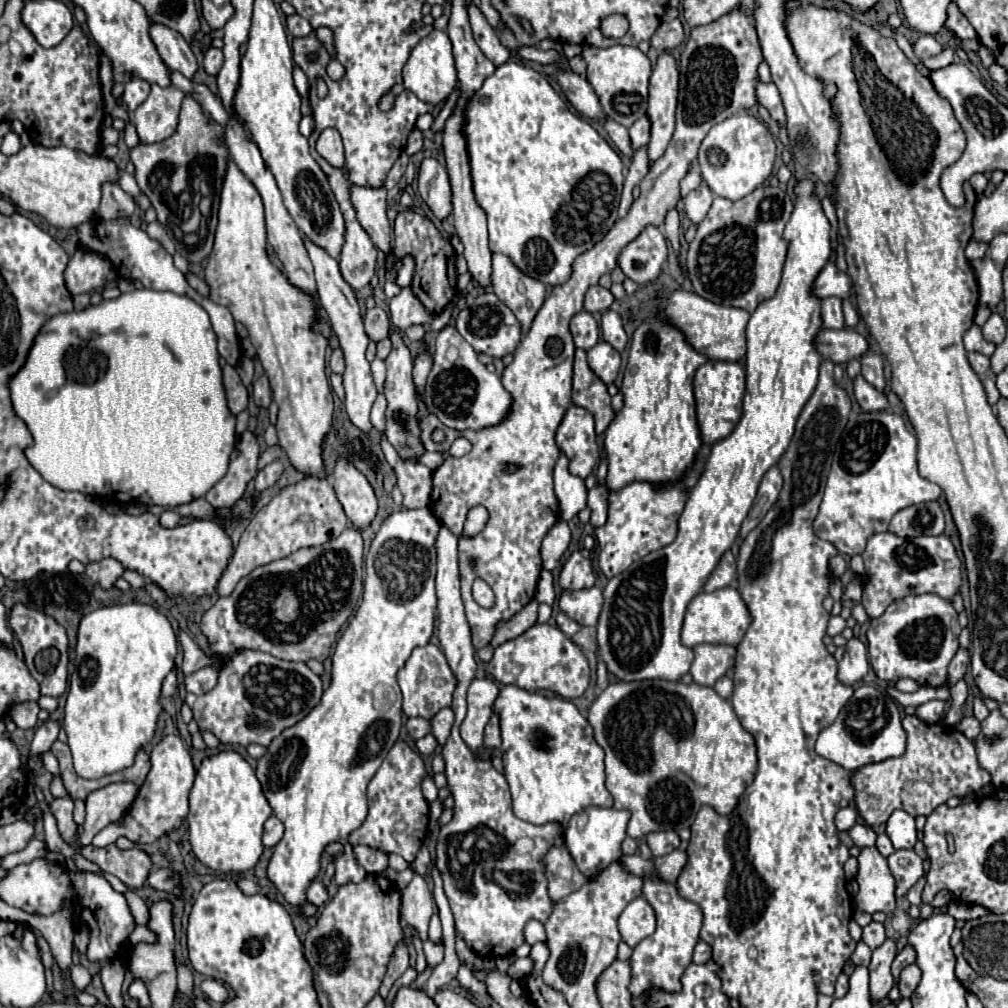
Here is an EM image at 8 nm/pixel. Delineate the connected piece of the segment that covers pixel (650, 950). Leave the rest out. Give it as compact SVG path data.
M639 854L633 856L621 856L621 866L643 878L643 898L653 906L657 914L657 930L643 942L639 942L633 948L633 954L629 958L631 964L631 984L629 992L633 998L643 998L649 990L663 990L663 992L679 992L681 990L681 976L685 968L691 964L691 954L695 944L699 942L699 930L703 922L703 912L697 904L687 902L679 896L675 884L665 884L663 880L657 880L653 874L653 862L641 858Z

